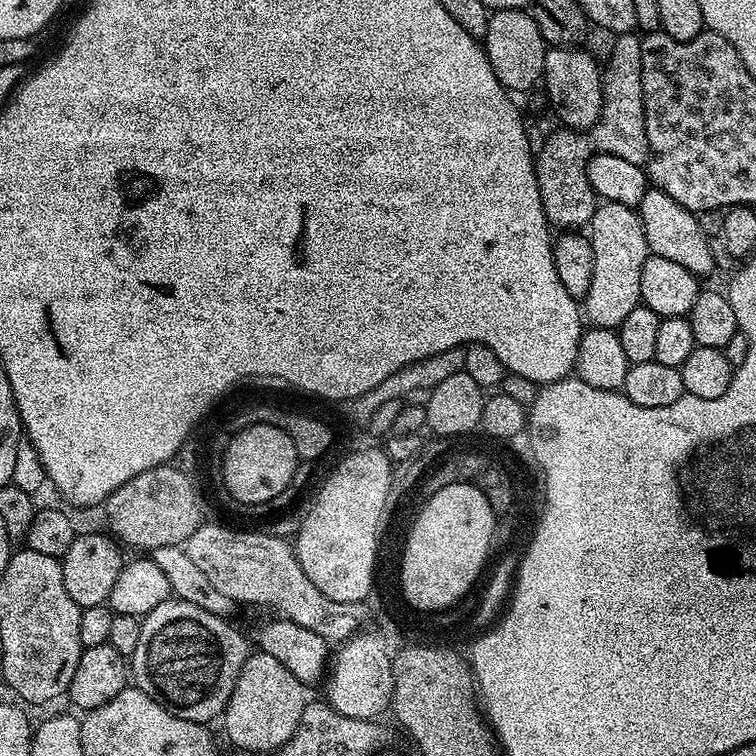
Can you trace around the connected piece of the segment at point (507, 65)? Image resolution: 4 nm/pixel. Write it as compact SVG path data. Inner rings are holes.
M497 8L489 15L486 34L482 38L482 47L484 53L488 55L490 66L498 78L502 87L508 89L509 93L528 92L532 87L541 83L544 75L544 59L548 53L548 48L538 28L538 22L535 21L531 11L522 8Z

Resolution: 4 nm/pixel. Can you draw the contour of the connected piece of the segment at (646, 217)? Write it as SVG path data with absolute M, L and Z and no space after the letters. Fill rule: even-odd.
M649 187L638 207L640 221L644 226L649 253L653 256L670 258L678 262L686 270L690 270L698 278L705 278L714 268L714 254L706 238L703 228L700 226L699 217L680 203L670 198L660 188Z

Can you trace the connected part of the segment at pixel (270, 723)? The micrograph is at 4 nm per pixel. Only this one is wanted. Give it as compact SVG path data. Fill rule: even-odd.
M259 650L253 651L238 674L234 694L230 694L230 702L222 713L229 742L244 752L279 753L282 745L288 743L298 730L306 703L304 692L306 685L294 678L278 658L270 658L270 654Z

